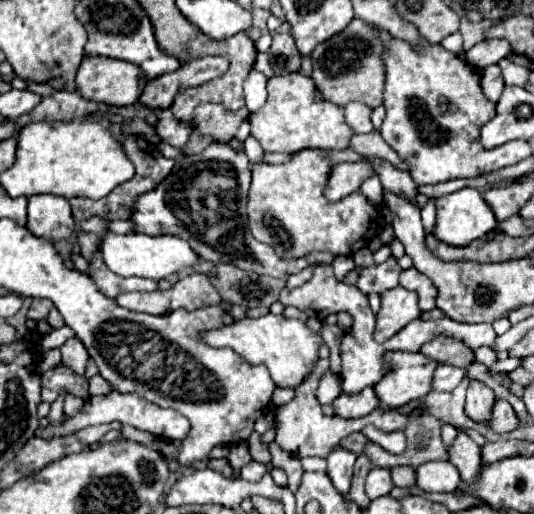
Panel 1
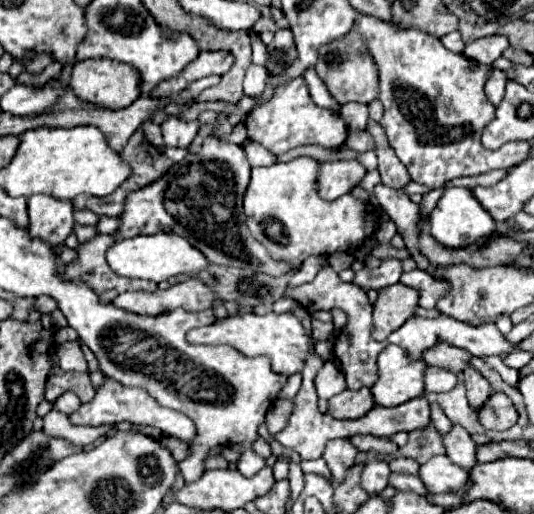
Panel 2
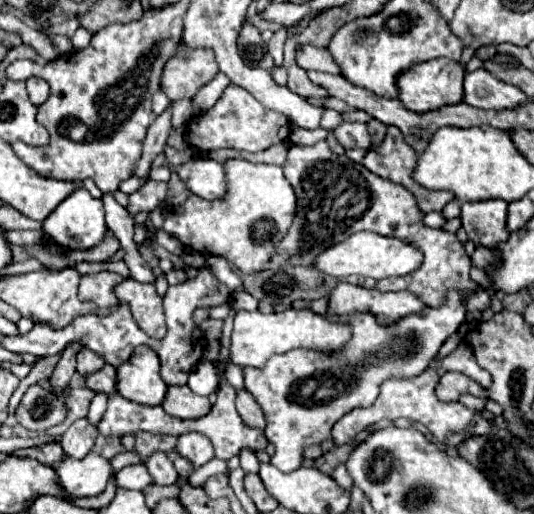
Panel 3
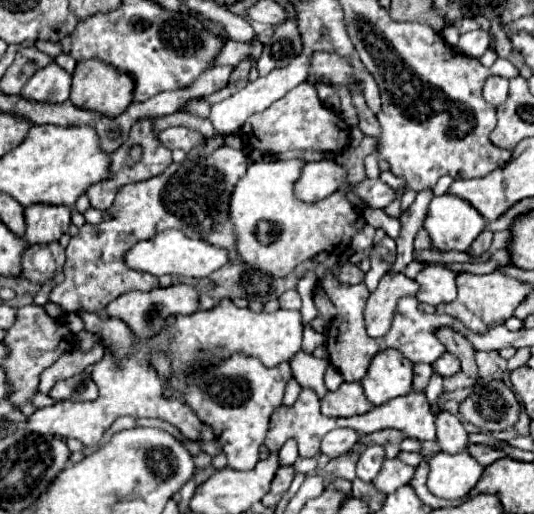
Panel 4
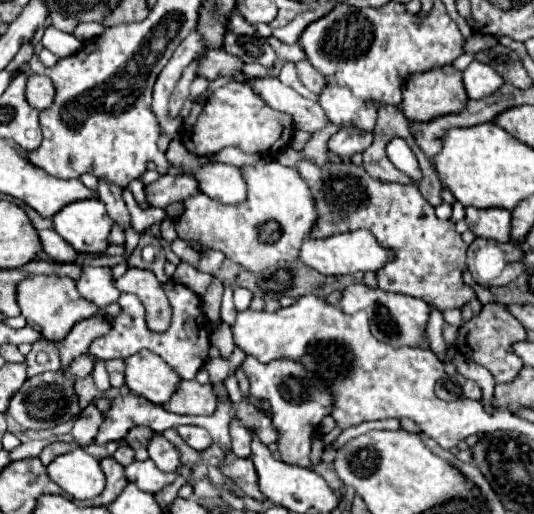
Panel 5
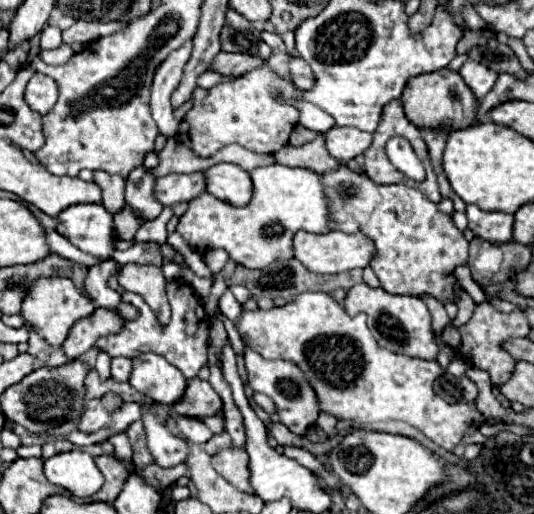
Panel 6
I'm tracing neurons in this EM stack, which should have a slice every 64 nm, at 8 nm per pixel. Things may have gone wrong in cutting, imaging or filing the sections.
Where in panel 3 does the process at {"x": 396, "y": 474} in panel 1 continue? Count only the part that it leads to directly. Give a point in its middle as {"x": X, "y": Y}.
{"x": 124, "y": 459}

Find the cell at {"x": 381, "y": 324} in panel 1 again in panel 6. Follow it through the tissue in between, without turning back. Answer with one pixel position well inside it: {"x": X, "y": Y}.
{"x": 149, "y": 281}

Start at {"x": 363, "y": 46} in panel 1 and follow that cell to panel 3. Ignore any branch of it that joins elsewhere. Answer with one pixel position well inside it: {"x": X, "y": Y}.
{"x": 191, "y": 70}

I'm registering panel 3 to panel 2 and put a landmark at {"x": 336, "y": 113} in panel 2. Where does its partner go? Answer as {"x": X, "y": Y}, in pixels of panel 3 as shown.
{"x": 197, "y": 113}

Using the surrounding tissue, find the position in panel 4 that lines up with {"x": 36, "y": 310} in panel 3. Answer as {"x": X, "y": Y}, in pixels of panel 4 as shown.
{"x": 497, "y": 310}

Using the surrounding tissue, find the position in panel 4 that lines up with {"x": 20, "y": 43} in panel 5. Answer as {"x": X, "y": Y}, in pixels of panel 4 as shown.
{"x": 513, "y": 43}

